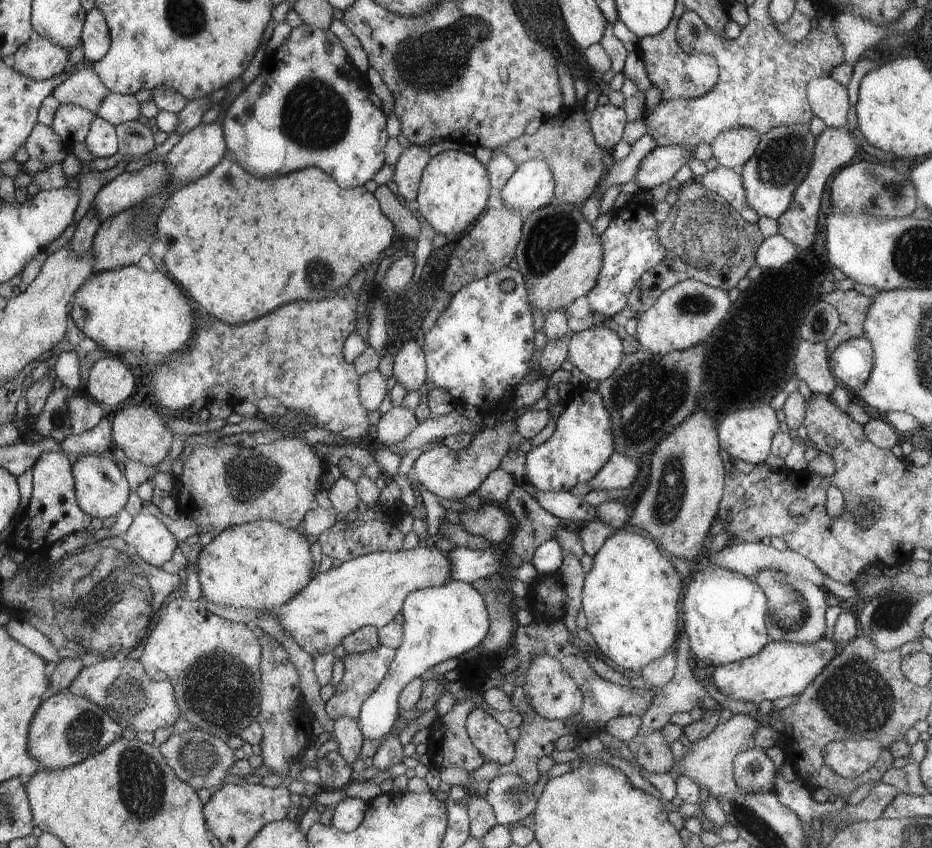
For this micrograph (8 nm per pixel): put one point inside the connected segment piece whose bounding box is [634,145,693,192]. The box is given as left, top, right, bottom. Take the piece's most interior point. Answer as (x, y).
(662, 164)

